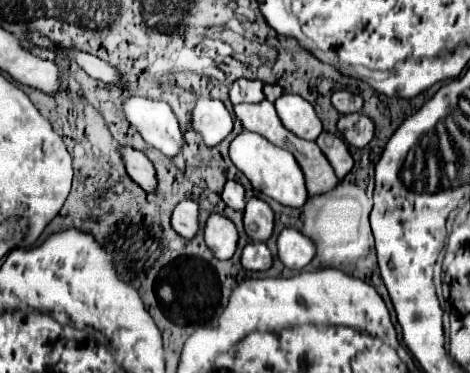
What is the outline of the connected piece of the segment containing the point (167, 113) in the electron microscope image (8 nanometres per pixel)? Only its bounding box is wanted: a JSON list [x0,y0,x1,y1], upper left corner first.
[122,95,182,157]

